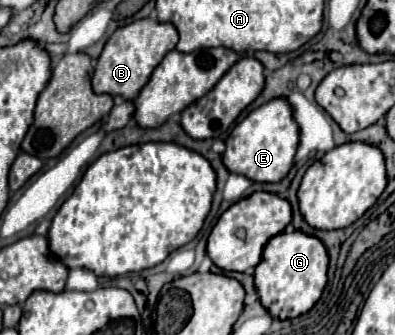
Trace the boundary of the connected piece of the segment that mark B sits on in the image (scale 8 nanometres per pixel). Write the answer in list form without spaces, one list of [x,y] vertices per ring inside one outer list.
[[[139,19],[125,27],[119,27],[103,47],[93,73],[93,91],[107,95],[121,95],[123,99],[137,99],[139,91],[149,81],[153,69],[161,63],[165,53],[177,45],[177,29],[171,23],[159,23],[153,19]]]

